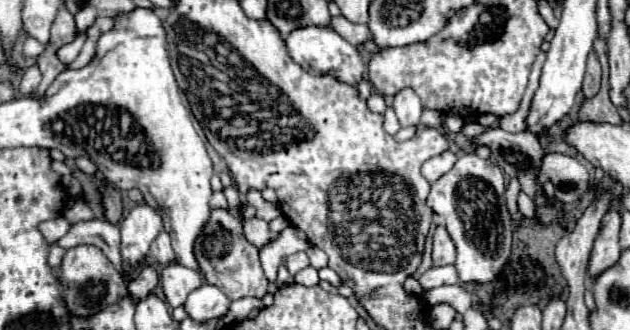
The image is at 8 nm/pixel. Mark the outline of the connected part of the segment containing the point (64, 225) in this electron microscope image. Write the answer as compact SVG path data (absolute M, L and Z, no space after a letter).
M58 217L58 219L50 219L50 221L44 221L40 223L40 231L44 235L44 239L52 245L56 243L60 237L64 237L64 233L68 233L72 225L64 219L64 217Z

